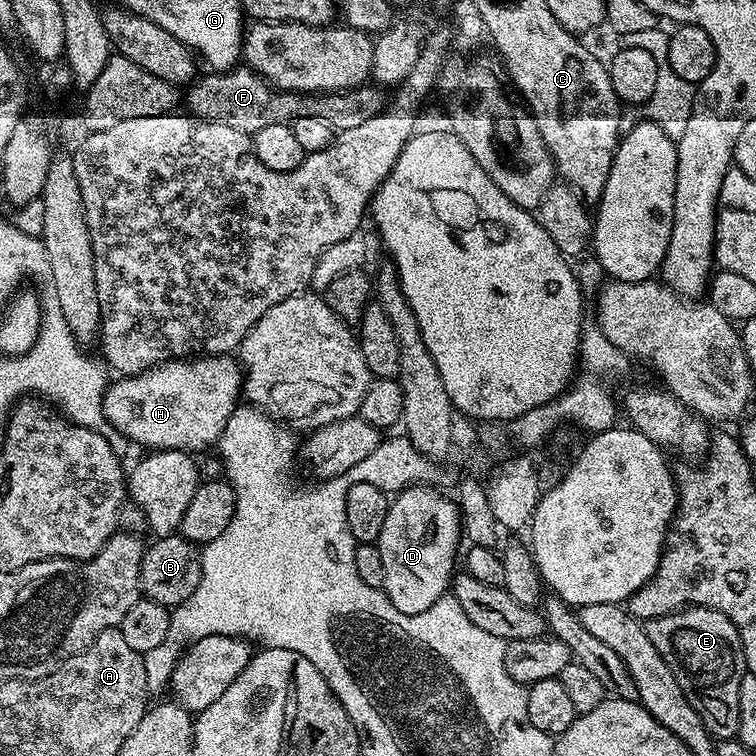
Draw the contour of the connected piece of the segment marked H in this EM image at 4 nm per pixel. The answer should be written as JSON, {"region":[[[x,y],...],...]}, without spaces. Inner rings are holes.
{"region":[[[231,355],[201,356],[165,360],[155,368],[148,368],[136,376],[120,376],[104,389],[102,411],[105,421],[112,424],[128,440],[141,444],[144,450],[179,448],[196,450],[207,444],[215,445],[230,422],[230,414],[242,400],[242,368]]]}

